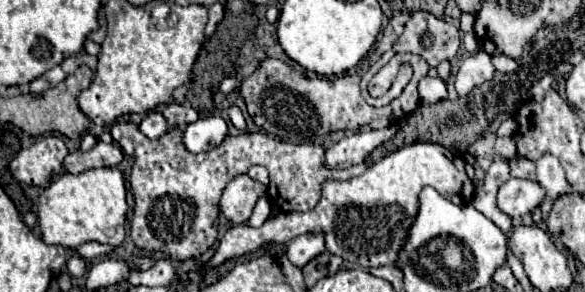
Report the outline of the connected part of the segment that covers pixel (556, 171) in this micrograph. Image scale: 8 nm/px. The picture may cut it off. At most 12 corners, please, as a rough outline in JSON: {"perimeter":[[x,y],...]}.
{"perimeter":[[545,153],[537,165],[537,181],[547,199],[567,193],[569,183],[557,157]]}

